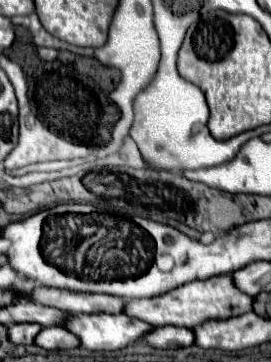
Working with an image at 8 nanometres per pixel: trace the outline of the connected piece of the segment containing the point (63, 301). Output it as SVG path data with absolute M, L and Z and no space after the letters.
M43 287L33 289L31 299L51 305L63 311L69 311L73 315L79 313L123 313L125 299L111 297L111 295L97 295L97 293L79 293L79 291L67 291L67 289L55 289L55 287Z

